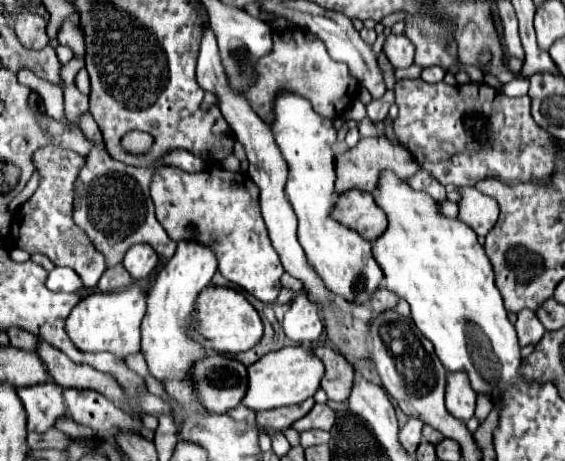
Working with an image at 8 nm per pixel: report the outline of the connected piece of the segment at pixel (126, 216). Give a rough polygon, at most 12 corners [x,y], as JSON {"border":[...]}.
{"border":[[94,150],[74,182],[74,222],[106,268],[134,244],[170,260],[176,242],[154,216],[150,178]]}

